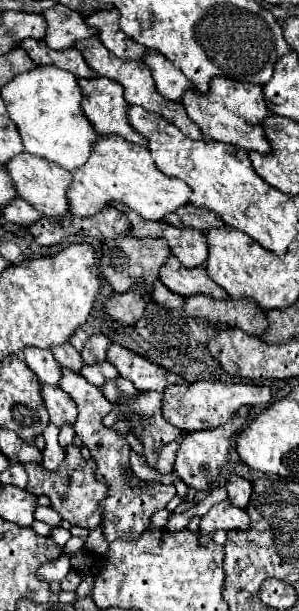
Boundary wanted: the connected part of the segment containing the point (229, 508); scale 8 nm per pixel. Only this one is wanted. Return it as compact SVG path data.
M224 500L224 502L212 506L212 510L206 516L202 516L200 536L210 536L212 532L218 532L218 530L224 530L224 532L242 530L242 532L246 532L248 528L250 528L248 512L234 508L228 500Z

